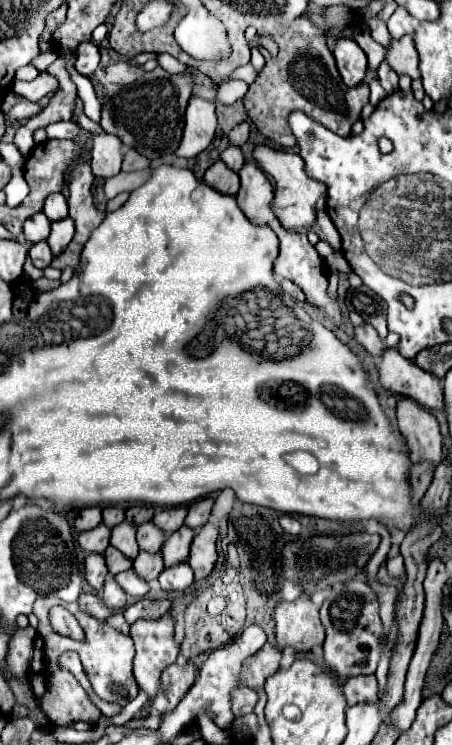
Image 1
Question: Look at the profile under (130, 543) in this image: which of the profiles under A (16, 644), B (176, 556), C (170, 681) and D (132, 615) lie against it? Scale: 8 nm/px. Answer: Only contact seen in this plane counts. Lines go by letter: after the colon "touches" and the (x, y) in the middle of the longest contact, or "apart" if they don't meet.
A: apart
B: apart
C: apart
D: apart

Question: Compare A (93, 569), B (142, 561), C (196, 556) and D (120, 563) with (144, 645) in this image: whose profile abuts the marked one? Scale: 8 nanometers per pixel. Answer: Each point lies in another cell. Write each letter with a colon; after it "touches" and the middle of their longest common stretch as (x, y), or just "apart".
A: apart
B: apart
C: apart
D: apart

